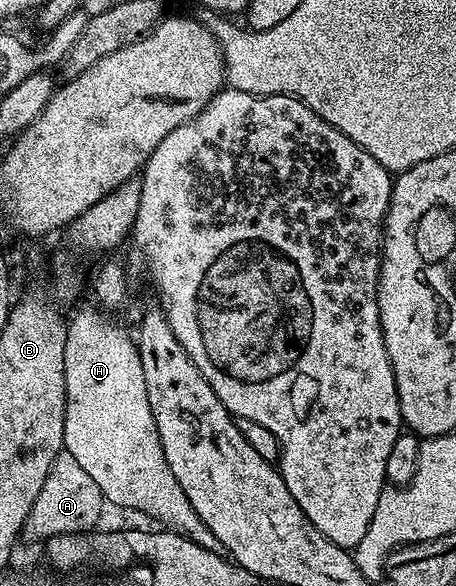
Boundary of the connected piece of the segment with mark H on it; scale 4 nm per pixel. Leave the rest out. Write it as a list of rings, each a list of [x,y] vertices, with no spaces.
[[[99,307],[96,308],[84,308],[76,317],[68,320],[64,355],[64,452],[92,477],[105,503],[138,510],[158,520],[160,526],[173,535],[207,533],[208,527],[199,518],[166,463],[166,454],[158,438],[158,426],[154,422],[154,414],[150,414],[150,398],[146,398],[146,374],[142,374],[142,358],[137,341],[133,337],[131,340],[122,329],[116,328],[115,322],[107,320],[103,316],[105,313]]]

